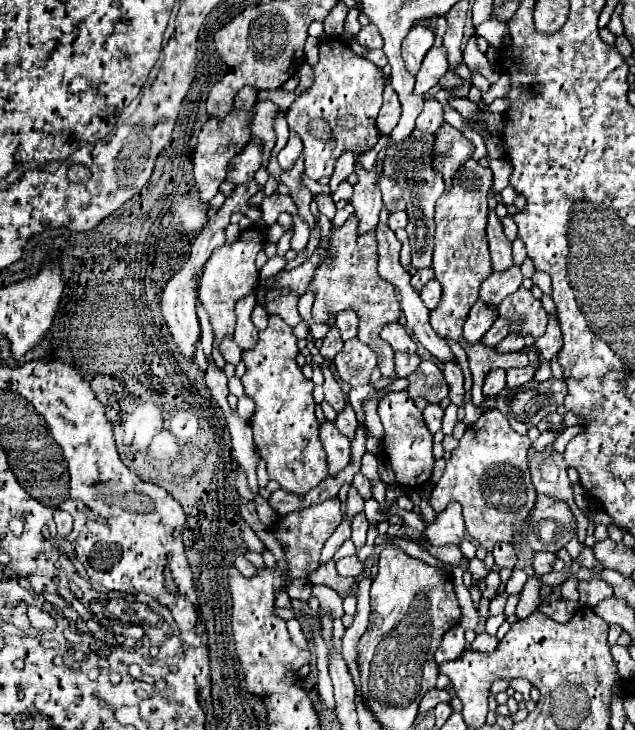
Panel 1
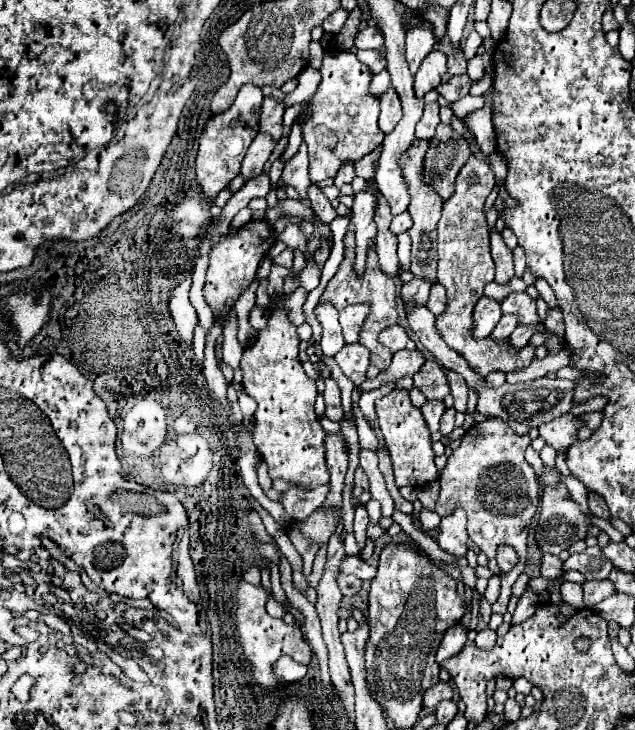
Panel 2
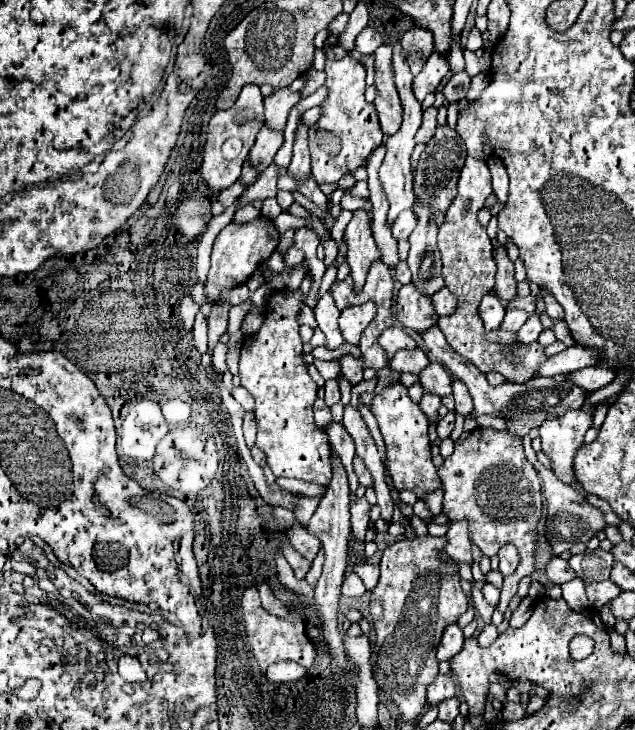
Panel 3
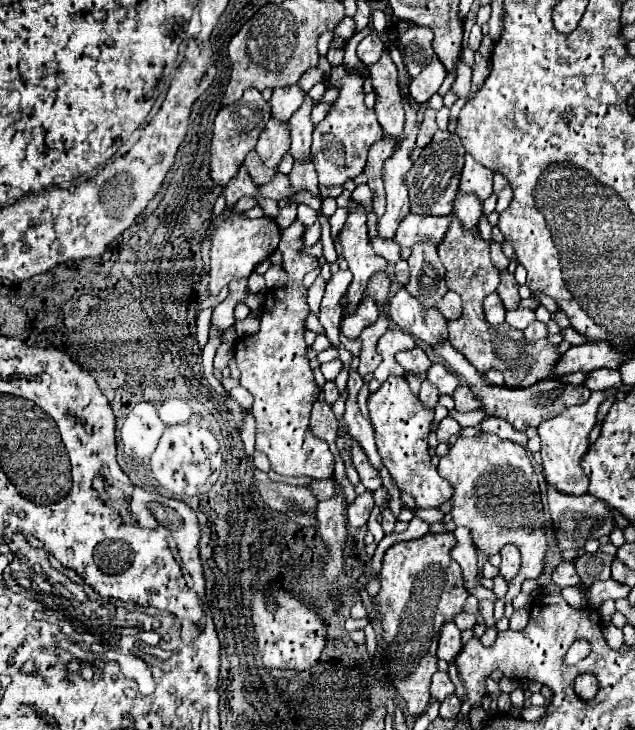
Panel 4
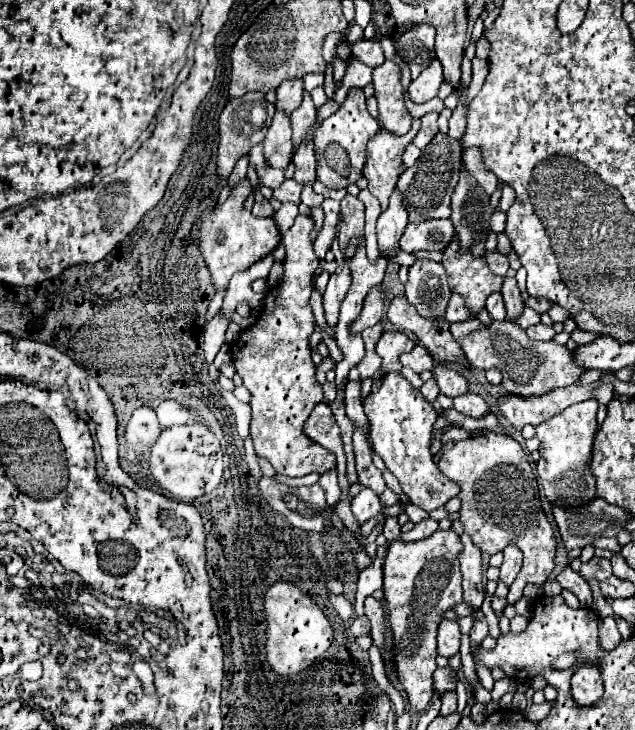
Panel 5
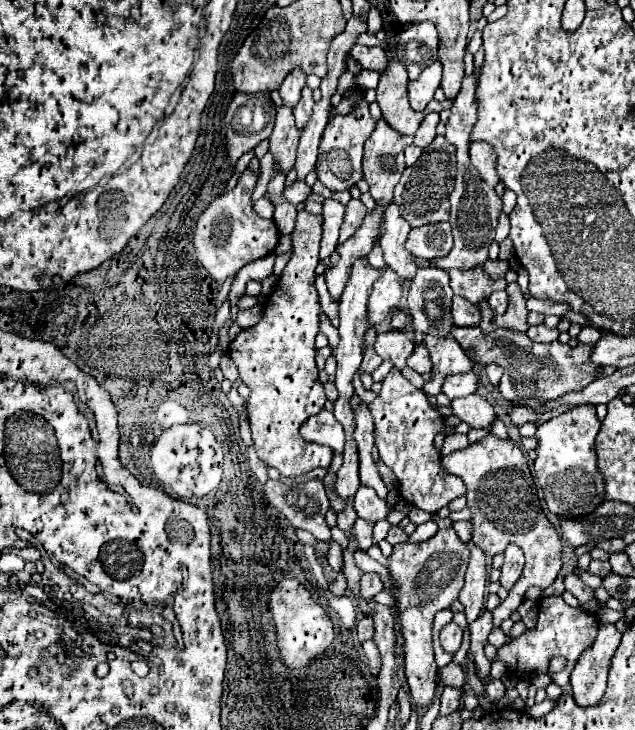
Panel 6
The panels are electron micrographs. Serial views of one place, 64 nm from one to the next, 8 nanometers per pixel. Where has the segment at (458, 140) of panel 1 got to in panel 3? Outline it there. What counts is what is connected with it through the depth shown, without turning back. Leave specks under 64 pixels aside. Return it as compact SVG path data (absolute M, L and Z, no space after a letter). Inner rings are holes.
M438 126L434 138L426 144L426 150L422 152L420 162L416 166L416 174L414 174L416 198L430 204L434 210L446 212L452 198L456 196L456 182L458 182L458 174L464 164L464 158L466 158L466 148L462 140L456 136L456 132L452 132L448 126Z

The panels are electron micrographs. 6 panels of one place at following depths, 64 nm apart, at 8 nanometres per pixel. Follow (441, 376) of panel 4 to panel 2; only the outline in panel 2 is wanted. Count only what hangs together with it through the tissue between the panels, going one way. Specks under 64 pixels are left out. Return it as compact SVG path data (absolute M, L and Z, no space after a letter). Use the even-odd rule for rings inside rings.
M426 362L420 372L414 376L414 382L418 380L418 390L428 400L444 400L450 394L450 386L446 380L446 372L436 362Z

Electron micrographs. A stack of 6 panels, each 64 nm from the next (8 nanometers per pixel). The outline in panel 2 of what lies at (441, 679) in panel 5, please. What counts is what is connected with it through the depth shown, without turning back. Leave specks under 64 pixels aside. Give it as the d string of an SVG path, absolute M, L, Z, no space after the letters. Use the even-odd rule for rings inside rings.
M438 682L436 686L432 686L432 688L428 688L428 690L424 692L424 708L432 710L438 702L442 702L442 700L452 700L452 696L454 696L454 692L452 692L450 684Z

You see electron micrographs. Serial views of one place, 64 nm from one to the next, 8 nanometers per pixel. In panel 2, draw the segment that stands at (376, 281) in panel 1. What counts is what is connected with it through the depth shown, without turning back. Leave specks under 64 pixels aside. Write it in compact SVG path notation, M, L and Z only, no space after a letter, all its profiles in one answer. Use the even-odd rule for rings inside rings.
M348 226L346 236L344 236L344 260L342 260L336 276L328 282L324 294L320 296L320 302L328 302L328 304L332 304L336 310L346 308L348 304L368 304L368 306L370 306L370 316L368 316L368 320L364 320L362 330L360 330L360 342L372 352L372 358L370 358L372 364L374 364L378 370L386 370L388 364L392 362L393 354L392 352L388 352L388 348L384 348L384 344L378 342L378 334L380 334L386 326L396 324L396 320L398 320L394 282L380 272L374 246L368 248L368 260L366 260L364 276L358 276L358 274L354 272L352 260L354 260L354 240L352 240L352 226Z

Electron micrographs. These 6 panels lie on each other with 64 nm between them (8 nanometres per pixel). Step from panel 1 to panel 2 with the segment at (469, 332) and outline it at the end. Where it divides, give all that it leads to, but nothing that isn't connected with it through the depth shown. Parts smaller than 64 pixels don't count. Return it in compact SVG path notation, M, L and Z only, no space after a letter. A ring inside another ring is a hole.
M482 296L474 308L474 314L472 314L472 336L476 338L486 338L492 328L498 324L502 316L502 310L500 310L500 304L496 300L490 300L486 296Z

